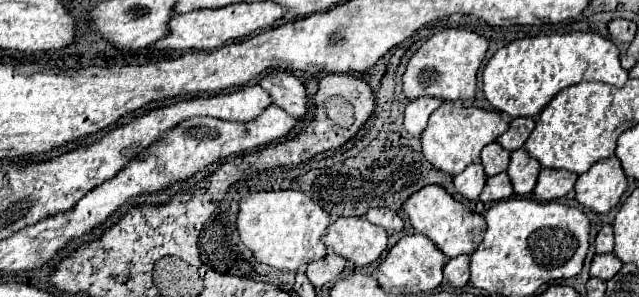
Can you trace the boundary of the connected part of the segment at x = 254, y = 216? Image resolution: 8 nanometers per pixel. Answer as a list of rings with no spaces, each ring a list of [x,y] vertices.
[[[250,191],[240,199],[236,219],[240,241],[254,253],[256,261],[288,271],[296,271],[300,265],[326,255],[326,245],[320,237],[328,223],[328,213],[302,191]]]

